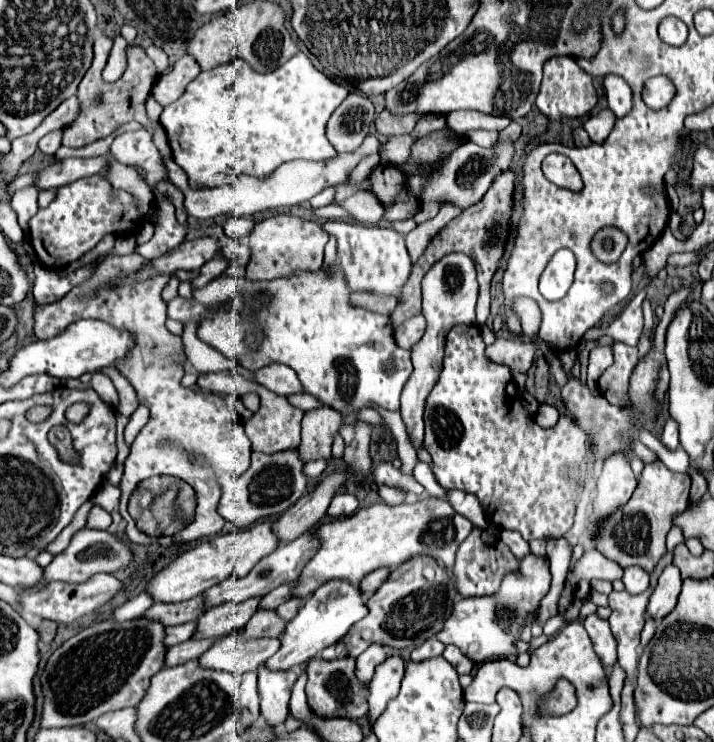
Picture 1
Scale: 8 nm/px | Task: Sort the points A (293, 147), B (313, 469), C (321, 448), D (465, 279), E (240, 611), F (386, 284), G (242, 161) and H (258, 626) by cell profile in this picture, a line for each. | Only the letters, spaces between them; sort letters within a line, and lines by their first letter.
A G
B
C
D
E
F
H

